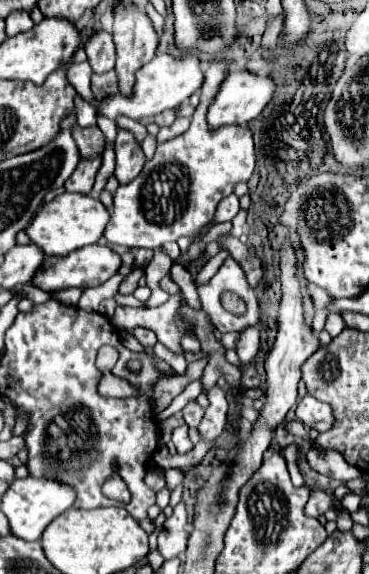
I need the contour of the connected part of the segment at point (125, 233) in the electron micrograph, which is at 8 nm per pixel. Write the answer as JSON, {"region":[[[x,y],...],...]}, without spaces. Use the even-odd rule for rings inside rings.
{"region":[[[212,62],[204,68],[204,84],[200,106],[192,116],[190,128],[158,144],[152,160],[130,182],[120,184],[114,192],[114,210],[104,236],[110,244],[127,248],[158,248],[166,242],[176,242],[182,236],[200,240],[202,228],[212,224],[216,206],[222,198],[234,192],[238,182],[248,182],[254,170],[254,142],[248,126],[222,126],[216,132],[208,130],[206,108],[214,100],[226,74],[224,62]]]}

